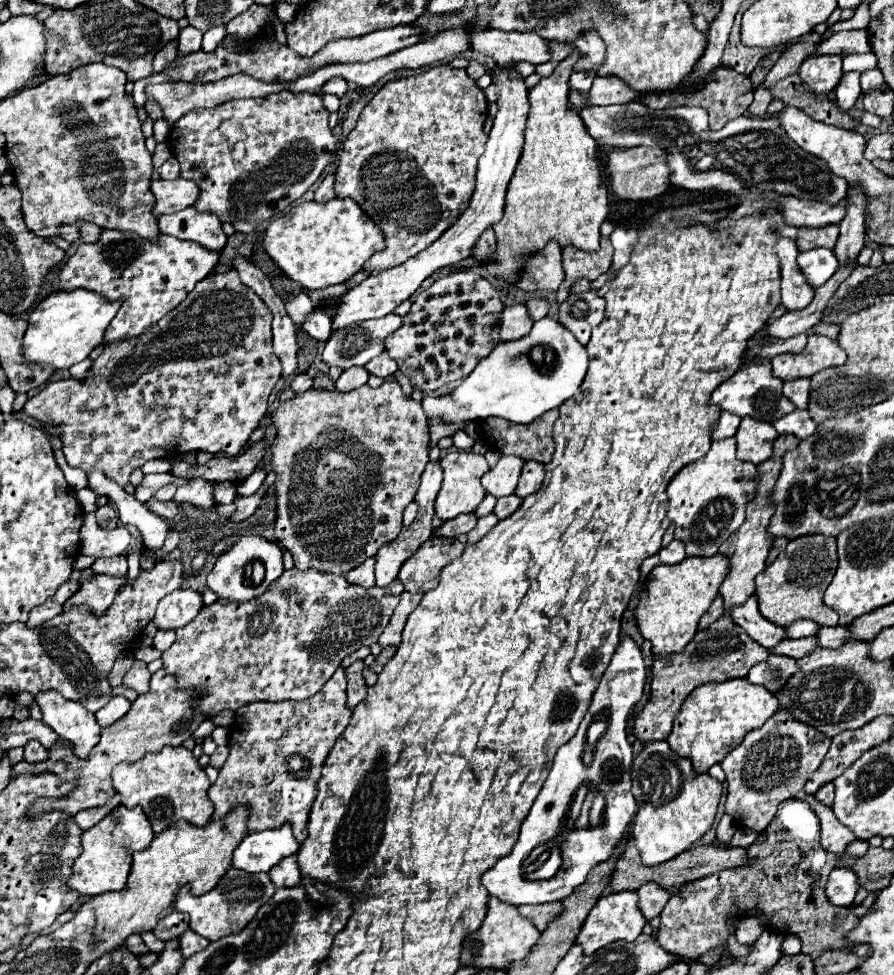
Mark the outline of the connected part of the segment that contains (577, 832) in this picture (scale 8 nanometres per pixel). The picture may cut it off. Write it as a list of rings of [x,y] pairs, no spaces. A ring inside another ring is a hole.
[[[624,638],[620,642],[620,646],[616,648],[616,654],[610,662],[610,666],[606,668],[602,680],[600,680],[600,686],[592,698],[592,704],[576,732],[576,736],[566,742],[556,758],[554,758],[554,764],[552,764],[552,770],[548,774],[548,780],[544,782],[544,788],[540,790],[538,798],[534,800],[534,806],[530,808],[530,814],[526,816],[526,820],[522,822],[522,830],[520,830],[520,838],[512,850],[510,856],[504,856],[502,860],[498,860],[498,864],[494,868],[490,868],[486,872],[486,876],[482,876],[482,884],[486,886],[488,894],[490,896],[496,896],[500,898],[502,902],[506,904],[514,904],[514,906],[520,906],[520,904],[548,904],[548,902],[562,902],[564,898],[568,898],[578,886],[582,886],[588,878],[588,872],[608,860],[616,846],[620,844],[620,840],[624,838],[624,834],[630,832],[630,824],[632,824],[632,818],[636,814],[636,800],[630,792],[630,764],[632,764],[632,746],[626,738],[626,718],[628,718],[628,712],[634,708],[634,704],[640,700],[642,696],[642,688],[644,688],[644,682],[646,682],[646,668],[644,668],[644,660],[642,660],[642,654],[640,654],[640,648],[636,646],[636,642],[632,638]],[[592,722],[604,722],[606,724],[606,732],[602,734],[602,738],[594,744],[594,752],[592,752],[592,762],[590,764],[584,764],[584,750],[586,750],[586,736],[588,736],[588,728]],[[584,782],[590,782],[592,786],[598,786],[598,792],[604,794],[606,798],[606,808],[604,808],[604,824],[600,828],[570,828],[566,830],[566,818],[568,818],[568,810],[570,810],[570,802],[576,794],[576,790],[584,784]],[[562,836],[562,842],[560,842],[560,854],[562,854],[562,866],[558,870],[556,876],[552,876],[550,880],[546,882],[540,882],[540,880],[530,880],[526,872],[534,872],[534,858],[538,860],[538,846],[554,840]]]

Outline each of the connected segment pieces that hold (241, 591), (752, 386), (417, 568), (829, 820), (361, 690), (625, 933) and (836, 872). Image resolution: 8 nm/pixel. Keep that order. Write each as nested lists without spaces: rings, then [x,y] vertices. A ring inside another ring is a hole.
[[[254,534],[242,536],[242,538],[234,544],[234,548],[232,548],[230,552],[226,552],[226,554],[222,554],[222,556],[218,558],[216,566],[214,566],[212,572],[208,574],[208,588],[214,590],[220,598],[226,598],[226,600],[230,600],[230,602],[246,602],[246,600],[252,600],[252,598],[264,594],[264,592],[268,590],[268,586],[270,586],[274,580],[278,580],[278,578],[282,576],[282,572],[284,572],[282,554],[284,554],[284,552],[282,552],[282,548],[280,548],[276,542],[270,542],[270,540],[266,540],[266,538],[262,538],[262,536],[254,536]],[[254,560],[262,562],[264,568],[266,568],[264,582],[258,584],[258,586],[252,582],[252,562],[254,562]]]
[[[752,358],[746,364],[742,364],[738,368],[738,372],[734,376],[730,376],[728,380],[724,380],[712,394],[710,404],[720,406],[726,412],[732,412],[740,418],[750,416],[754,420],[762,420],[762,422],[774,422],[790,412],[796,410],[796,406],[782,394],[782,380],[772,376],[772,368],[770,368],[770,360],[760,360],[760,358]]]
[[[432,536],[412,558],[408,558],[398,574],[398,580],[408,592],[428,592],[436,588],[438,576],[446,564],[462,556],[464,544],[456,538]]]
[[[804,790],[798,792],[798,796],[794,796],[794,798],[806,800],[806,802],[814,808],[816,816],[820,818],[820,826],[822,826],[822,848],[824,848],[824,850],[828,850],[828,852],[832,852],[832,854],[842,854],[842,852],[846,850],[846,846],[856,840],[856,836],[850,832],[850,828],[846,828],[846,826],[834,816],[832,808],[820,804],[814,796],[808,796]]]
[[[358,660],[358,662],[354,662],[352,666],[346,668],[346,678],[348,678],[348,708],[354,708],[356,704],[360,704],[366,698],[368,686],[364,682],[362,670],[364,670],[362,660]]]
[[[624,890],[624,892],[608,894],[608,896],[602,896],[596,902],[594,910],[588,914],[584,926],[580,928],[576,944],[580,944],[586,954],[594,954],[596,950],[604,948],[610,942],[616,942],[616,940],[624,940],[624,942],[636,940],[642,934],[644,926],[646,926],[646,918],[642,916],[642,912],[638,908],[638,894],[636,892]]]
[[[834,868],[828,876],[826,884],[826,896],[834,906],[852,906],[854,896],[858,890],[856,874],[850,868]]]

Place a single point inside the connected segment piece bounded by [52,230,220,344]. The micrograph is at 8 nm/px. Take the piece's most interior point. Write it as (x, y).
(153, 278)

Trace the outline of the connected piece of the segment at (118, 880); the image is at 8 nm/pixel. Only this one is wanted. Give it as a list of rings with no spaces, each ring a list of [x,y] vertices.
[[[114,808],[110,816],[100,820],[96,826],[86,830],[82,834],[82,854],[76,858],[72,866],[72,876],[68,880],[70,888],[78,890],[86,896],[98,896],[110,890],[122,890],[126,888],[126,880],[130,874],[132,854],[136,850],[146,850],[154,838],[154,830],[150,828],[150,822],[142,808]]]

